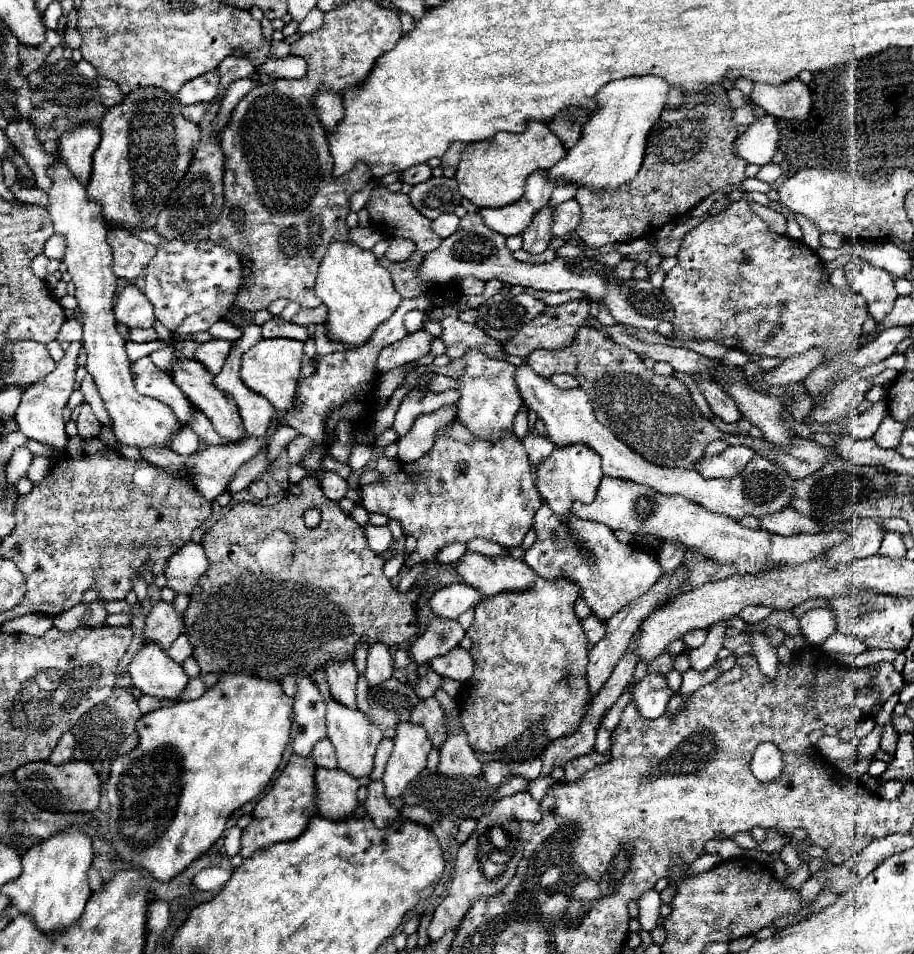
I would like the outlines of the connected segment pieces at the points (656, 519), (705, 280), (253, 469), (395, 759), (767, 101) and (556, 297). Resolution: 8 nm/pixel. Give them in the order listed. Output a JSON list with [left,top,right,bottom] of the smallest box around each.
[[572,476,846,574],[662,200,868,358],[228,450,270,492],[382,722,432,798],[750,78,812,120],[526,288,588,306]]

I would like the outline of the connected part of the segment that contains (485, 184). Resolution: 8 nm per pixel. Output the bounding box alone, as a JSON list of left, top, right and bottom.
[456,122,566,208]

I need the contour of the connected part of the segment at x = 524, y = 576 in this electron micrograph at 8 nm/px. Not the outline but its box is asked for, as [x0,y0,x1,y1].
[454,552,536,598]

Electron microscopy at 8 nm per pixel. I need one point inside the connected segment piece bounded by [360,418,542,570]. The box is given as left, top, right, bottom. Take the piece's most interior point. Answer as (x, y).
(465, 488)

